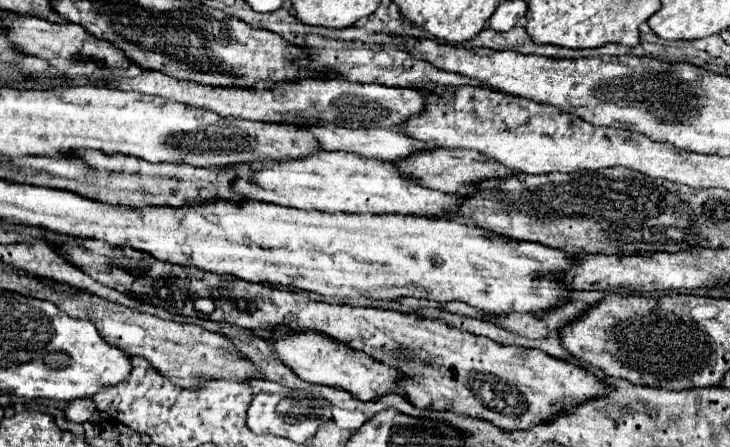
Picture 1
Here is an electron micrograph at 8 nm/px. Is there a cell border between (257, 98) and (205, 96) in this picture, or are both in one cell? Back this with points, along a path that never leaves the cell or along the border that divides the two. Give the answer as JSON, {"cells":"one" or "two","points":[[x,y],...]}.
{"cells":"one","points":[[231,98]]}

